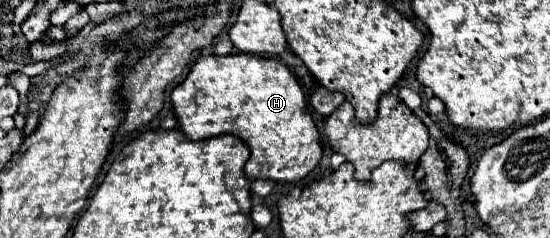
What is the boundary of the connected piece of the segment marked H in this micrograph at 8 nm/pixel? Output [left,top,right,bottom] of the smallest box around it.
[171,53,321,183]

